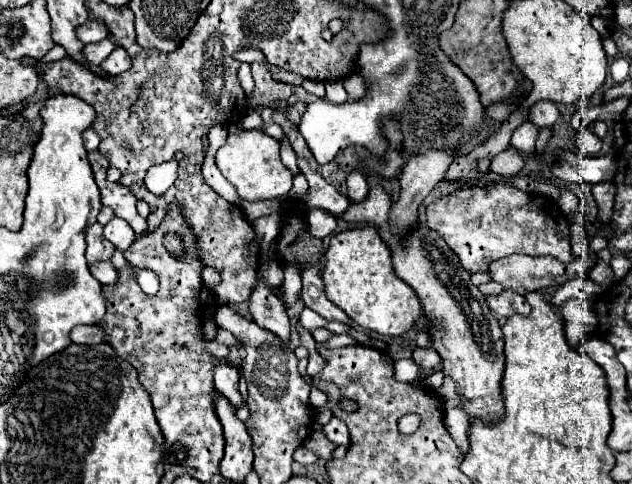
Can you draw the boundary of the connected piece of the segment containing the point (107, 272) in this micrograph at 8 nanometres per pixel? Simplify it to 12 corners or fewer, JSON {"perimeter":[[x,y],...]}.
{"perimeter":[[111,262],[89,266],[101,284],[117,284],[117,270]]}

